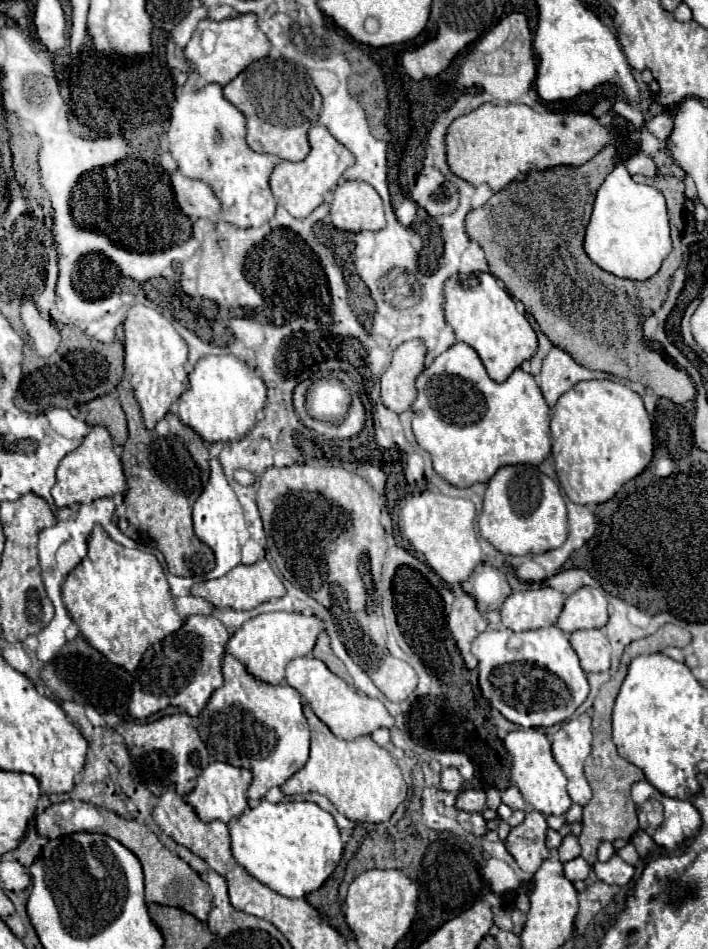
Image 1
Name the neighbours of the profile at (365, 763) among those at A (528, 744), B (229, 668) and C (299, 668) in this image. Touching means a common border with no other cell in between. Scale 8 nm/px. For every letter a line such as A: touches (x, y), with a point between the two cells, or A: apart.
A: apart
B: touches (309, 745)
C: touches (327, 725)

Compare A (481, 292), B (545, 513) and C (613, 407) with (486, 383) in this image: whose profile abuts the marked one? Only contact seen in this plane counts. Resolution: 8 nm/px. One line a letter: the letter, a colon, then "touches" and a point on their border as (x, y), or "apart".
A: touches (484, 365)
B: touches (512, 464)
C: touches (550, 433)

